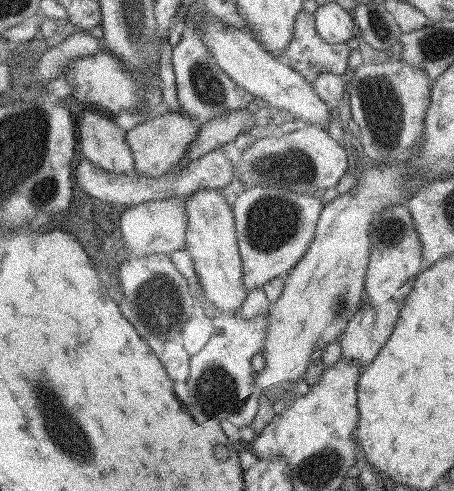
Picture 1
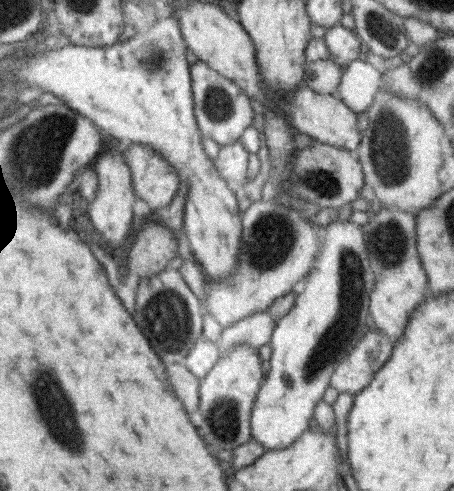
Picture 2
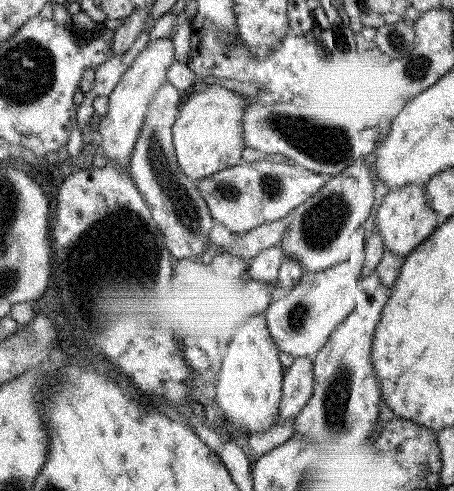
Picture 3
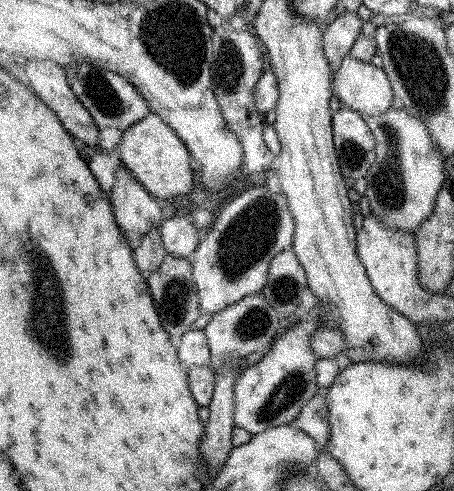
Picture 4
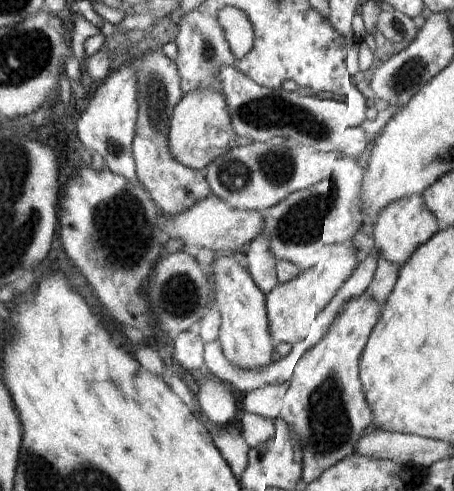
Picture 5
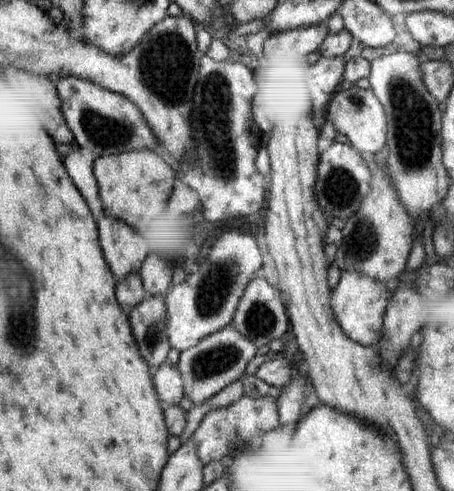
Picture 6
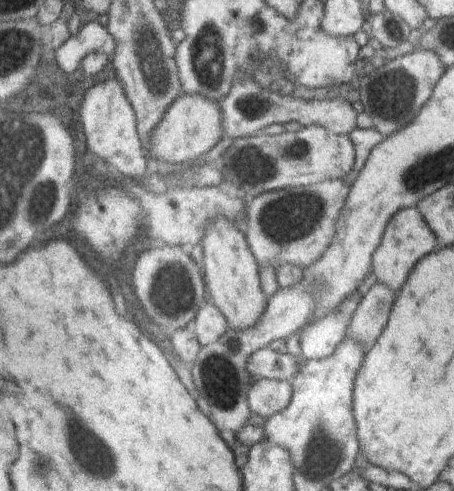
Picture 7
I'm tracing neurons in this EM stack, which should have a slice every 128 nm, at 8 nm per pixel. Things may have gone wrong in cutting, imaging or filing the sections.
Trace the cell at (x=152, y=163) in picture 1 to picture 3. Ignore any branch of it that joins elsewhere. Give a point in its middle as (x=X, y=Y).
(x=207, y=135)

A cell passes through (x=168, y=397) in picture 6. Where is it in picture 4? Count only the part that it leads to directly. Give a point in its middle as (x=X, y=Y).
(x=195, y=351)

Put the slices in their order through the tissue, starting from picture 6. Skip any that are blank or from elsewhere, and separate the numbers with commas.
6, 4, 2, 1, 7, 5, 3

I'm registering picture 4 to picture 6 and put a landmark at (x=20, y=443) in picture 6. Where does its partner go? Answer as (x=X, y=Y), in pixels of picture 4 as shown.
(x=46, y=422)

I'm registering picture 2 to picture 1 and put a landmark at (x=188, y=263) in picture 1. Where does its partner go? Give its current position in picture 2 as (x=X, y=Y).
(x=198, y=276)

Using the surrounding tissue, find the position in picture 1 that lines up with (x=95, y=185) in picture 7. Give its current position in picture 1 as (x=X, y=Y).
(x=88, y=190)

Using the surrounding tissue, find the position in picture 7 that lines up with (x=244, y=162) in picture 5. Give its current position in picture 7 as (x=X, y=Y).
(x=246, y=152)

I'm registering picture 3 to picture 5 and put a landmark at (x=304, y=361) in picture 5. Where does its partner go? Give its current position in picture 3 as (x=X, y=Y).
(x=308, y=396)

